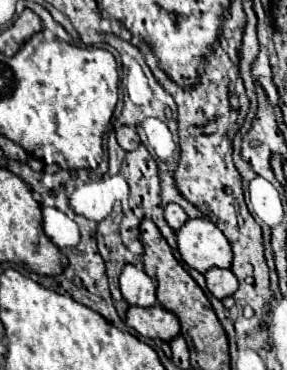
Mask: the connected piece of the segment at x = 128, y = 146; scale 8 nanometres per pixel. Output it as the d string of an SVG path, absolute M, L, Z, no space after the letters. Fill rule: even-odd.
M119 127L117 129L117 141L125 151L133 151L141 145L141 139L139 139L135 127Z

